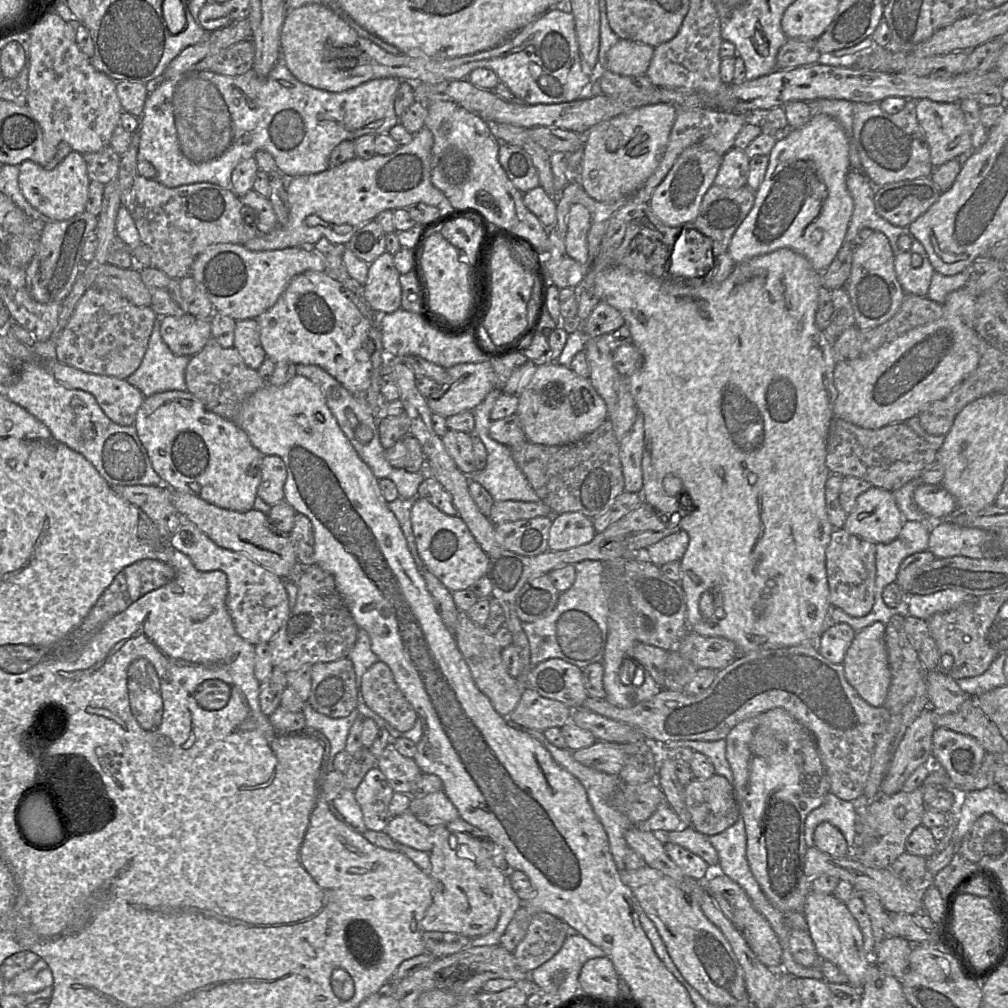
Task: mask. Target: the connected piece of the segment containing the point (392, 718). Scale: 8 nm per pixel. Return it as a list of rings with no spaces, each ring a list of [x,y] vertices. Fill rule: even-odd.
[[[382,661],[374,663],[362,676],[360,692],[367,706],[393,728],[411,730],[418,714],[395,682],[390,667]]]

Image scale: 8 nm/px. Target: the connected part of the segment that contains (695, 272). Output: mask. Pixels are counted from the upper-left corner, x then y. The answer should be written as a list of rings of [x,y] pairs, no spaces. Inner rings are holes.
[[[696,229],[682,232],[670,258],[670,277],[700,278],[714,265],[713,241]]]

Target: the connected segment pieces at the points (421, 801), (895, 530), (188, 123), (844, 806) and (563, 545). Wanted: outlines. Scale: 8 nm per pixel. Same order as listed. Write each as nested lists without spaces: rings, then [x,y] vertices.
[[[444,791],[412,797],[408,811],[429,827],[446,826],[460,817],[457,808]]]
[[[872,486],[861,493],[854,510],[847,514],[844,528],[875,544],[888,544],[901,532],[904,518],[892,492]]]
[[[279,60],[266,77],[260,77],[251,68],[246,73],[237,76],[225,76],[214,73],[210,70],[187,71],[172,78],[161,78],[149,89],[145,101],[143,113],[139,118],[139,150],[138,161],[148,161],[156,169],[156,180],[166,187],[174,188],[181,185],[210,182],[223,188],[231,187],[231,175],[235,167],[243,160],[253,158],[259,150],[270,153],[276,162],[279,171],[287,178],[316,174],[327,170],[329,159],[333,149],[345,140],[354,141],[363,135],[377,136],[381,133],[388,133],[389,130],[399,124],[399,118],[394,110],[394,100],[401,80],[394,77],[371,79],[354,88],[342,92],[329,92],[314,88],[297,80],[286,65]]]
[[[828,792],[823,803],[812,810],[805,819],[805,842],[808,847],[814,847],[813,833],[815,828],[822,822],[829,822],[841,831],[851,848],[854,844],[856,821],[857,804],[842,800],[832,792]]]
[[[565,512],[554,514],[549,530],[548,550],[564,551],[577,546],[581,546],[592,541],[596,534],[593,527],[593,520],[580,512]]]

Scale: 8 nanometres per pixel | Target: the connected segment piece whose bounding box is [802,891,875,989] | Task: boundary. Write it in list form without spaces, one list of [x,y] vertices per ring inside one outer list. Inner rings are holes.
[[[811,891],[805,899],[802,913],[807,923],[807,931],[820,959],[828,960],[838,966],[848,977],[849,984],[857,989],[862,988],[866,983],[868,968],[875,962],[864,950],[862,932],[845,903],[832,894]]]

